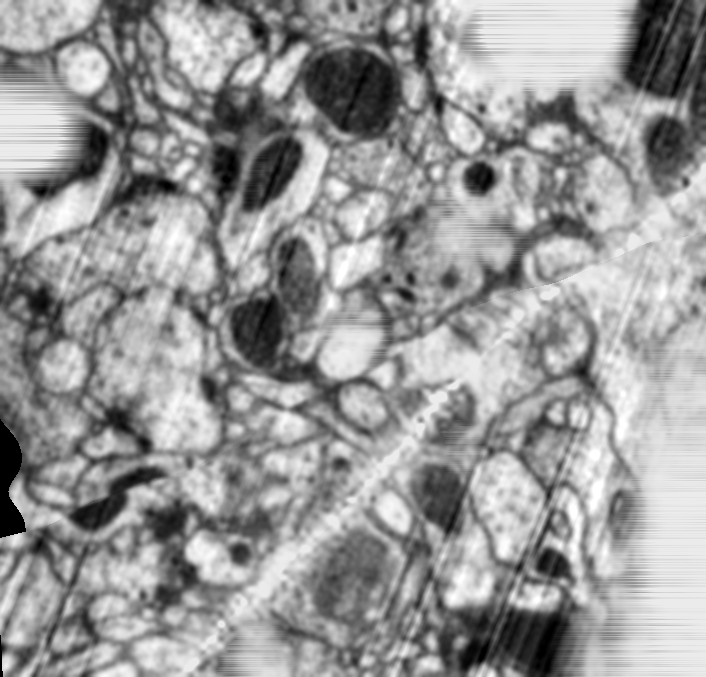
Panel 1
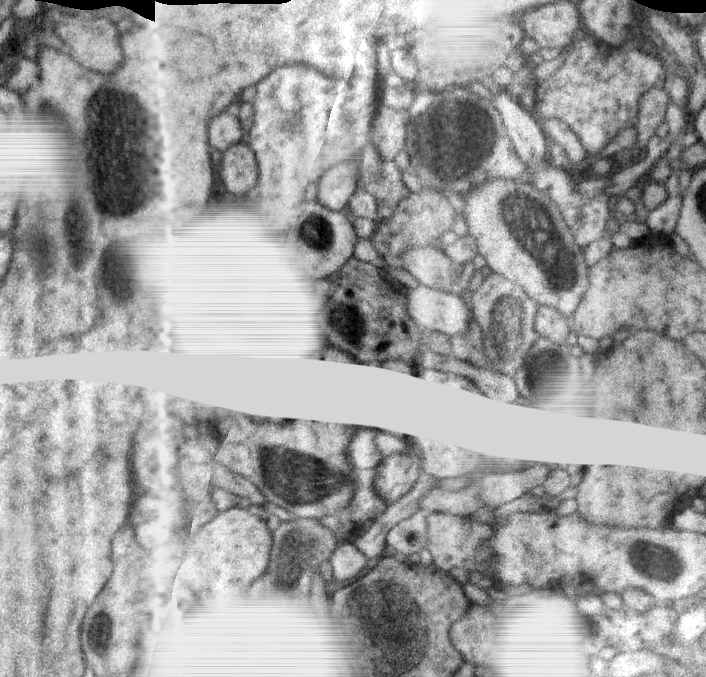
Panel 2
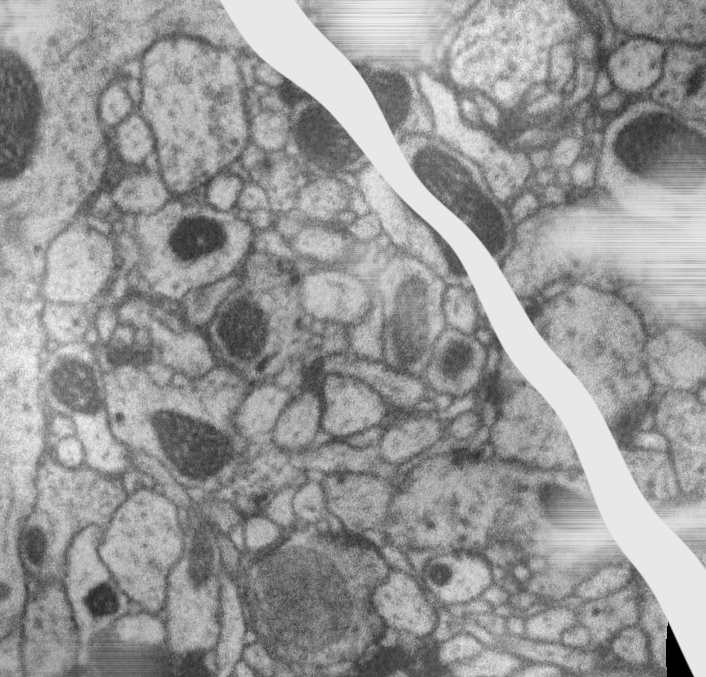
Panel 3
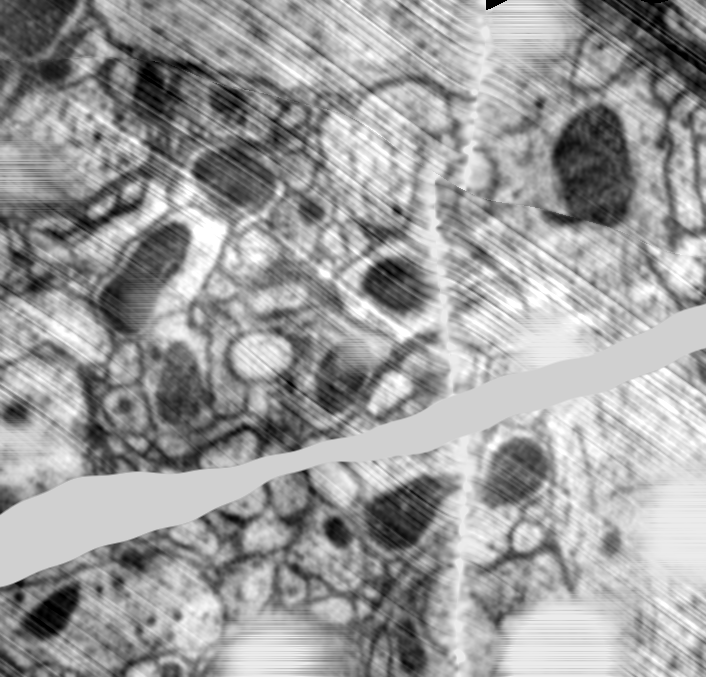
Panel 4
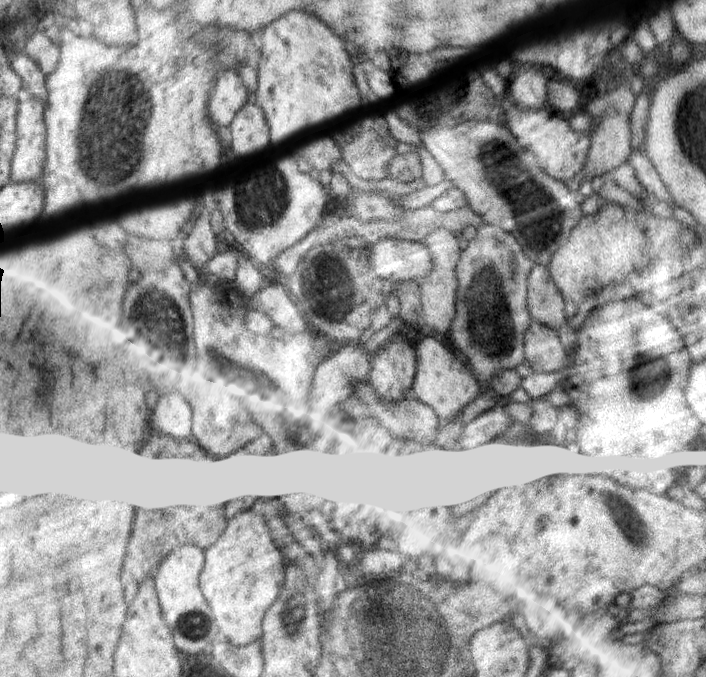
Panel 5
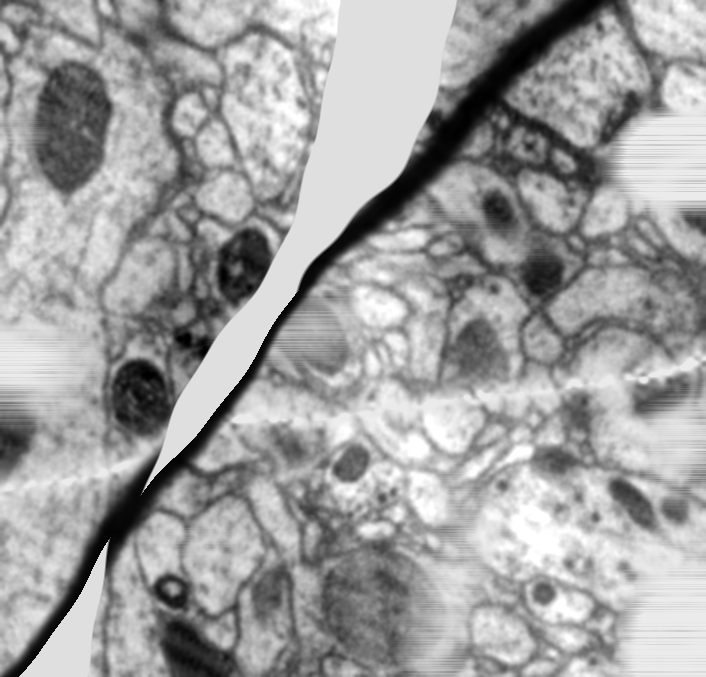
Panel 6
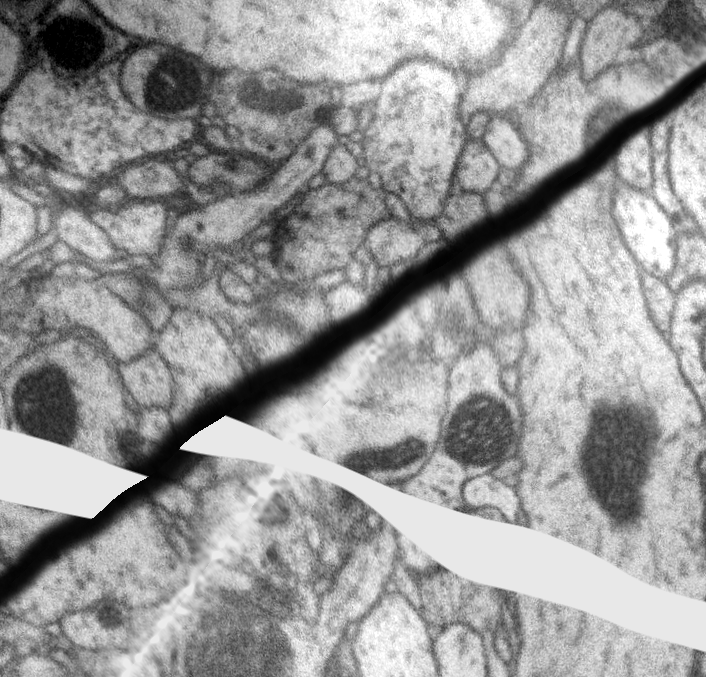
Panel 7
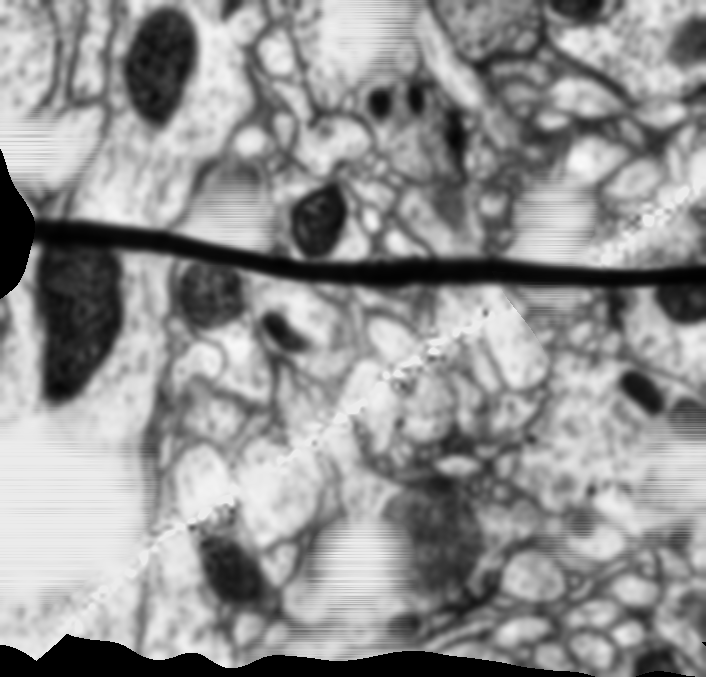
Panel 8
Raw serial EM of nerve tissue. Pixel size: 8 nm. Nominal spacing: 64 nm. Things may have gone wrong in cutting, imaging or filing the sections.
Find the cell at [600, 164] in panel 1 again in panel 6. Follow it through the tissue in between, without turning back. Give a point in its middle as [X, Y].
[147, 274]

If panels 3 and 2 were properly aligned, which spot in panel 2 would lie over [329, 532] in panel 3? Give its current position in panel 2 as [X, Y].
[414, 566]

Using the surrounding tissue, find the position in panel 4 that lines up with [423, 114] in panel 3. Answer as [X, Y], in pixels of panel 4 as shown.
[177, 193]

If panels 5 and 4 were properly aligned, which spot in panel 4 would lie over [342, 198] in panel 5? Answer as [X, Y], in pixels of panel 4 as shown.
[325, 285]

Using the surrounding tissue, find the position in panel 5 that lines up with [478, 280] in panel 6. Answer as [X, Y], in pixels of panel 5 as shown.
[480, 230]

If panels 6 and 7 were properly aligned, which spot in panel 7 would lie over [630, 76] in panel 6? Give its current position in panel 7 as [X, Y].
[23, 119]

